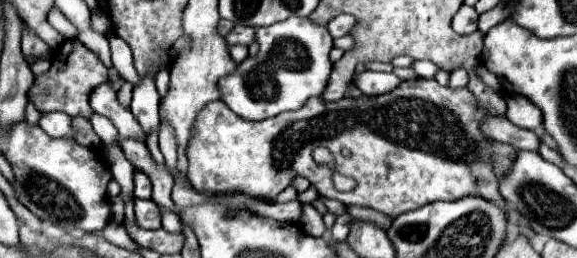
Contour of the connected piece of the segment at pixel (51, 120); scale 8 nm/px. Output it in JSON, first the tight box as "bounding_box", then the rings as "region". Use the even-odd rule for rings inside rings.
{"bounding_box":[39,111,75,139],"region":[[[53,111],[53,113],[45,113],[41,115],[41,121],[39,121],[39,127],[55,137],[55,139],[75,139],[75,131],[73,131],[73,125],[71,125],[71,117],[61,113],[61,111]]]}

